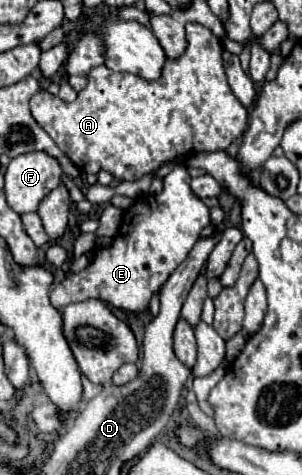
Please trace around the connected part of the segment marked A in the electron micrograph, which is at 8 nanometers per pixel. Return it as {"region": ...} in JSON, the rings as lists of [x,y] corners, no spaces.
{"region":[[[186,24],[186,40],[188,40],[186,52],[184,52],[182,58],[178,58],[178,60],[166,60],[166,70],[162,72],[162,78],[160,78],[158,82],[146,82],[146,80],[142,80],[142,78],[136,78],[134,74],[114,72],[114,70],[110,70],[110,68],[106,68],[106,66],[96,66],[94,70],[90,70],[90,74],[87,76],[88,86],[86,86],[82,92],[78,92],[78,98],[76,98],[76,102],[72,102],[72,104],[60,100],[58,96],[50,94],[48,90],[40,90],[38,94],[34,94],[32,100],[30,100],[30,110],[32,110],[34,120],[48,132],[48,136],[50,136],[50,138],[56,142],[56,146],[76,164],[76,168],[80,168],[80,170],[86,172],[86,174],[100,172],[100,170],[108,170],[108,172],[112,172],[118,180],[136,180],[136,178],[140,178],[142,174],[154,172],[162,162],[166,162],[166,160],[170,160],[170,158],[174,158],[174,156],[178,156],[178,154],[186,154],[186,158],[188,158],[188,156],[192,156],[192,154],[196,154],[196,152],[202,152],[202,150],[226,150],[226,148],[232,144],[232,140],[236,140],[238,136],[244,134],[244,130],[246,130],[246,126],[248,126],[248,110],[242,106],[242,102],[238,102],[238,98],[234,96],[234,92],[232,92],[230,86],[228,86],[228,80],[226,80],[226,74],[224,74],[224,66],[222,66],[222,44],[220,44],[220,40],[218,40],[208,28],[204,28],[202,24]]]}

